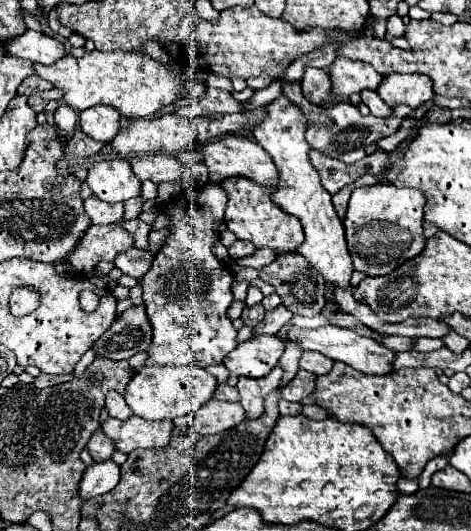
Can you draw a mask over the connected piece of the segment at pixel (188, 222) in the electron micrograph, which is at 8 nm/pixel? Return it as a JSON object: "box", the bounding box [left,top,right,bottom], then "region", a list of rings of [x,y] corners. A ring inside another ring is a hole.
{"box":[140,180,238,367],"region":[[[209,180],[201,187],[192,188],[182,195],[182,198],[174,199],[166,203],[164,211],[172,215],[172,221],[168,225],[170,233],[154,257],[152,269],[140,279],[140,285],[144,289],[144,301],[146,301],[146,315],[150,319],[154,337],[148,347],[148,359],[146,367],[162,367],[162,365],[196,365],[196,367],[208,367],[222,363],[222,359],[238,345],[236,341],[236,329],[232,321],[228,319],[226,311],[230,303],[234,301],[232,295],[232,273],[214,257],[212,247],[218,241],[218,225],[224,221],[224,209],[226,209],[226,193],[220,185],[212,185]]]}

